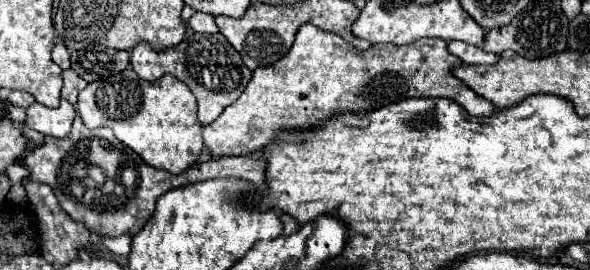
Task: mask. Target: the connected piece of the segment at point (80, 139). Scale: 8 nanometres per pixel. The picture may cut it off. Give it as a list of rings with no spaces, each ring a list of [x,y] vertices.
[[[76,116],[72,132],[68,138],[58,140],[52,136],[46,136],[42,146],[32,148],[24,164],[30,168],[30,178],[48,184],[62,210],[74,220],[84,224],[90,232],[98,236],[134,236],[144,226],[144,222],[134,222],[138,210],[148,210],[152,214],[154,204],[158,196],[162,196],[168,190],[188,186],[194,182],[204,182],[212,178],[244,178],[250,180],[260,192],[268,190],[266,184],[266,160],[260,152],[248,154],[248,156],[228,156],[218,160],[208,160],[204,164],[188,168],[184,174],[170,174],[166,170],[158,170],[154,166],[148,166],[140,156],[136,156],[130,148],[120,144],[112,130],[100,128],[100,130],[88,130],[80,118]]]

